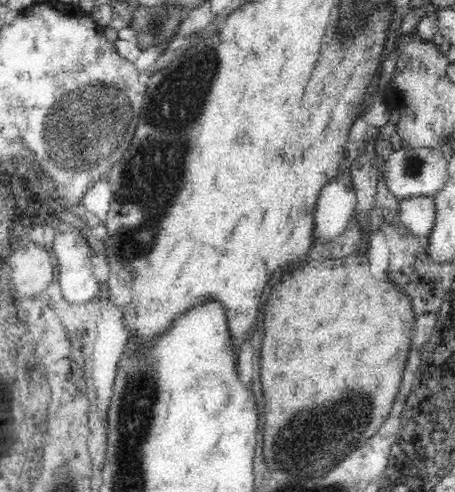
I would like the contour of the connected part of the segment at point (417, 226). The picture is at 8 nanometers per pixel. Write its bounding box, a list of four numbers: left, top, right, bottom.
[399,197,436,242]

